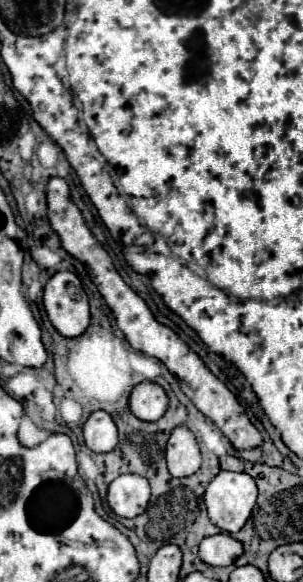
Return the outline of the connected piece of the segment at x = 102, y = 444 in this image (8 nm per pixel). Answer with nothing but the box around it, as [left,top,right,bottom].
[83,412,117,452]

